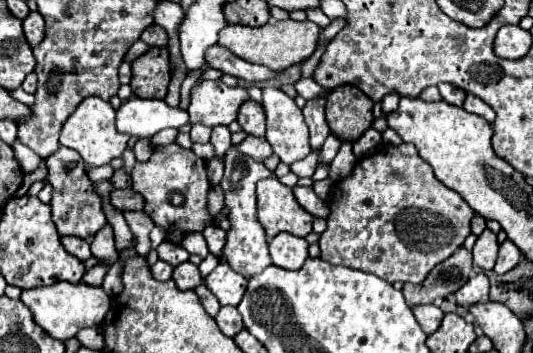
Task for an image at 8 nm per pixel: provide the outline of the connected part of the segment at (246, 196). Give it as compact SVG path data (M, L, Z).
M231 147L225 153L225 177L221 181L221 187L225 191L225 209L229 211L231 231L227 231L227 243L223 249L225 261L243 277L253 277L265 267L271 265L271 257L267 251L267 237L263 227L257 221L257 203L255 203L255 185L261 179L271 177L273 173L259 161L255 161L249 155L243 155L237 147Z

